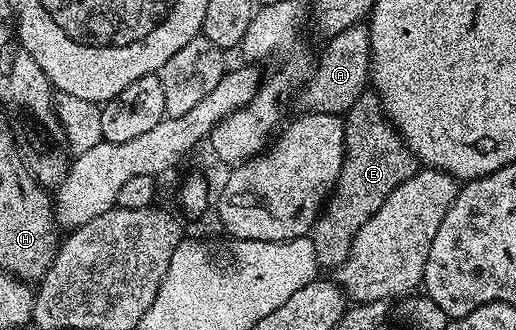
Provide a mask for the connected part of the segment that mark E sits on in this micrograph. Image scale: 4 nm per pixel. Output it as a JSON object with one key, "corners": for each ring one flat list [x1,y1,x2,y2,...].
{"corners":[[365,90,362,96,358,96,358,100,354,100,354,104,350,104,342,117,342,172,338,172,336,186,310,231,316,265,320,268,335,268,345,262,354,244,354,236,362,228,362,224,366,224,366,220,370,220,370,216,374,216,374,212,378,212,382,204,386,204,386,196,390,196,390,192,394,192,398,184,413,178,418,169,414,152,410,152,400,131,392,127,375,90]]}

